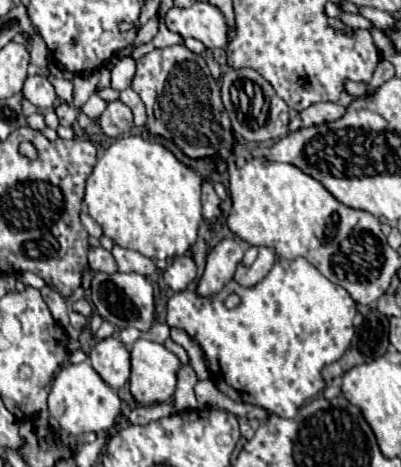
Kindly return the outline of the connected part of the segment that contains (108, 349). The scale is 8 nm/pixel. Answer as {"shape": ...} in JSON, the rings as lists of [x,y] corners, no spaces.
{"shape":[[[116,337],[98,341],[96,347],[90,351],[90,361],[96,373],[112,389],[120,389],[130,377],[130,351]]]}

